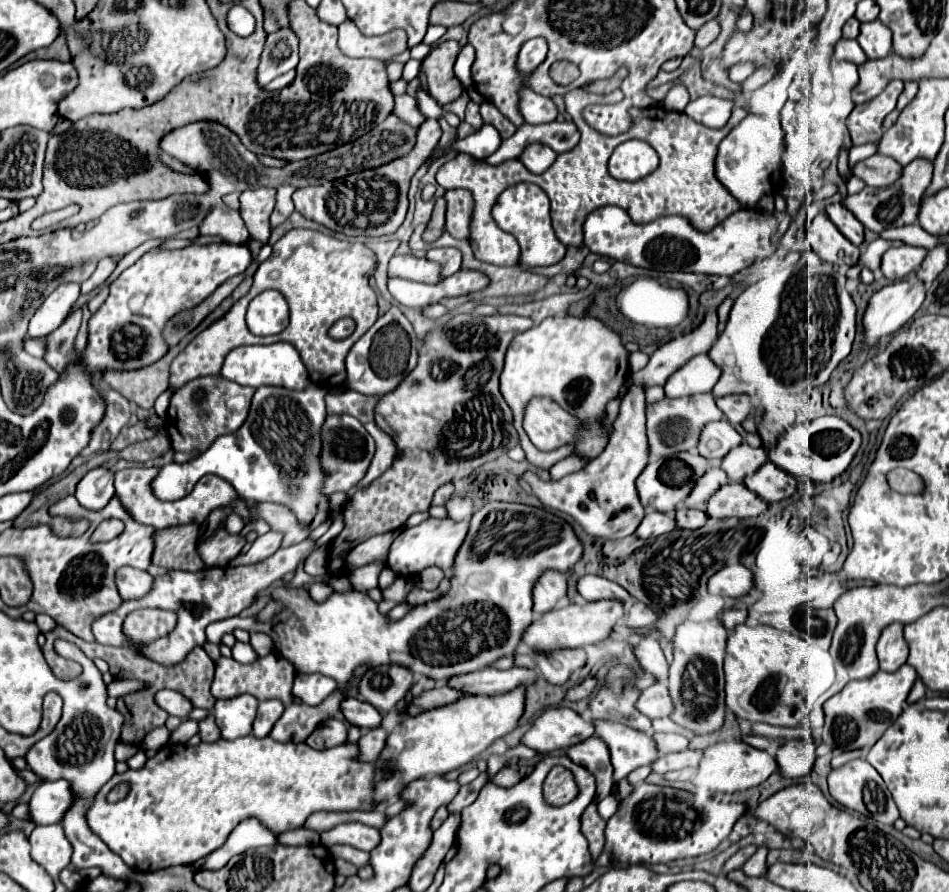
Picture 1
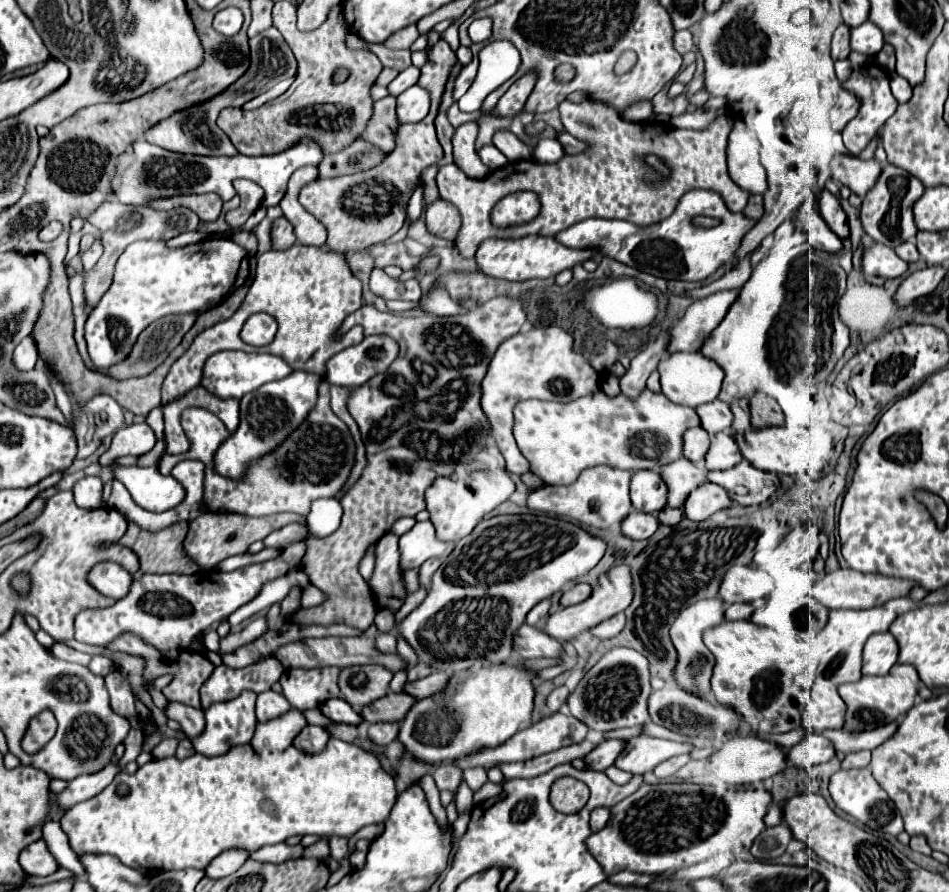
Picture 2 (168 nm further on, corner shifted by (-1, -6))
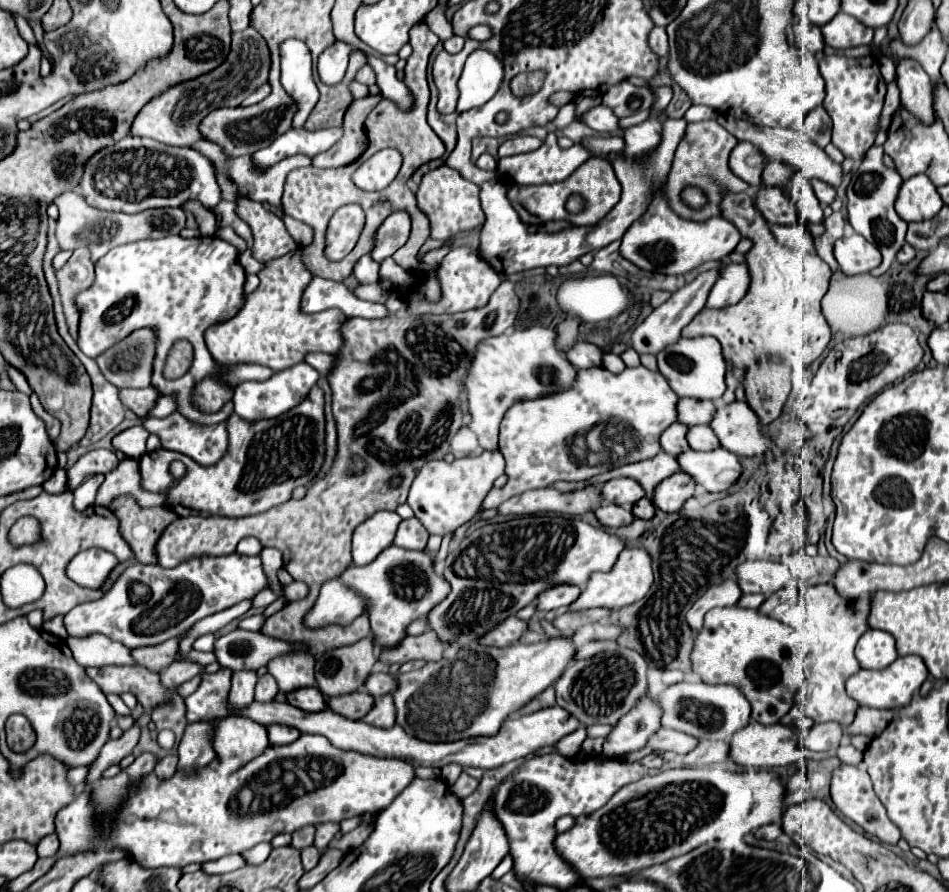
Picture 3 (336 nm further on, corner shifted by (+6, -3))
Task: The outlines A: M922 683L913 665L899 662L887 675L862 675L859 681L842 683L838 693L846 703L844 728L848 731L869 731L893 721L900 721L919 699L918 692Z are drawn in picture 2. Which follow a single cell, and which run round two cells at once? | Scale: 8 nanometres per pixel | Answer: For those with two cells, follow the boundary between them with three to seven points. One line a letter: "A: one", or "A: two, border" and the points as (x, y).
A: one

